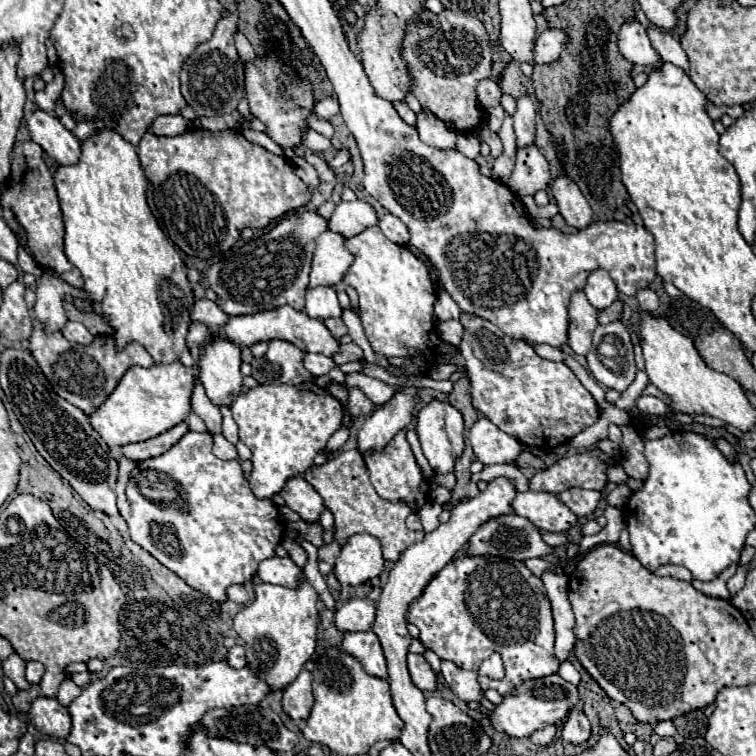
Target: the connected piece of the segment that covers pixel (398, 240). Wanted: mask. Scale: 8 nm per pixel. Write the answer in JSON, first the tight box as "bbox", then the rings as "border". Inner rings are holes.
{"bbox":[379,214,409,244],"border":[[[385,214],[379,220],[379,228],[395,244],[407,244],[409,242],[409,230],[407,230],[407,226],[397,216],[393,216],[393,214]]]}

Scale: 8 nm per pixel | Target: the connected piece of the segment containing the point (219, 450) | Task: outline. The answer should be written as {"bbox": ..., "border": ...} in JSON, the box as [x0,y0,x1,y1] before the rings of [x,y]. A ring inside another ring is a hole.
{"bbox":[213,434,237,460],"border":[[[213,434],[213,454],[223,460],[237,460],[237,450],[221,434]]]}

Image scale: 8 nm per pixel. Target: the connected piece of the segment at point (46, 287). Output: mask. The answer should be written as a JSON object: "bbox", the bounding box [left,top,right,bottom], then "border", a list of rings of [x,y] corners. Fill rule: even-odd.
{"bbox":[35,272,87,332],"border":[[[43,272],[37,284],[37,302],[35,302],[35,318],[43,324],[43,332],[59,332],[67,324],[67,316],[63,310],[63,296],[69,294],[87,302],[87,293],[80,288],[72,287],[51,272]]]}

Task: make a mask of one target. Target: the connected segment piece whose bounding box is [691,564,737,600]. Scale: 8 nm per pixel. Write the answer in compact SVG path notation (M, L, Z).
M733 564L733 566L729 566L717 580L713 580L713 582L699 582L699 580L691 580L691 586L695 588L695 590L699 590L699 592L703 592L703 594L707 594L707 596L713 596L713 598L729 598L729 592L725 590L725 582L735 574L735 568L737 568L737 564Z

